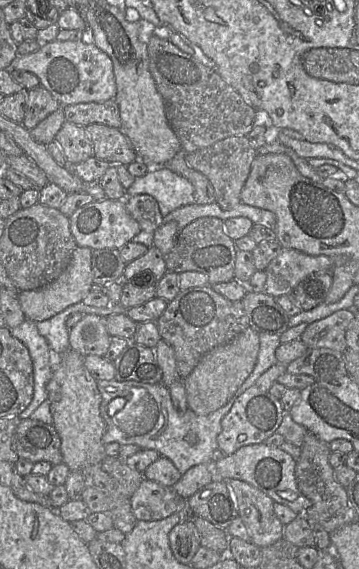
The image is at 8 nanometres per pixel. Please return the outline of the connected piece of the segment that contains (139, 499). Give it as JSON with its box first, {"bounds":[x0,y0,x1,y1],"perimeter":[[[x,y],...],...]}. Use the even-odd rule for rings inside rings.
{"bounds":[130,480,187,521],"perimeter":[[[143,480],[130,499],[131,510],[137,520],[156,521],[174,513],[186,511],[187,501],[172,486]]]}

